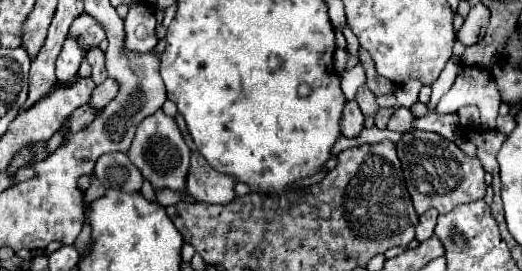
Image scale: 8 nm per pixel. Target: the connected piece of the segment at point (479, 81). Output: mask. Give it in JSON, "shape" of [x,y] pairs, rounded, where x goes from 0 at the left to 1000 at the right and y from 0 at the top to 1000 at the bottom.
{"shape":[[[883,236],[864,332],[841,369],[837,421],[872,421],[883,391],[914,391],[921,406],[925,472],[944,472],[960,347],[948,317],[941,258],[929,244]]]}

